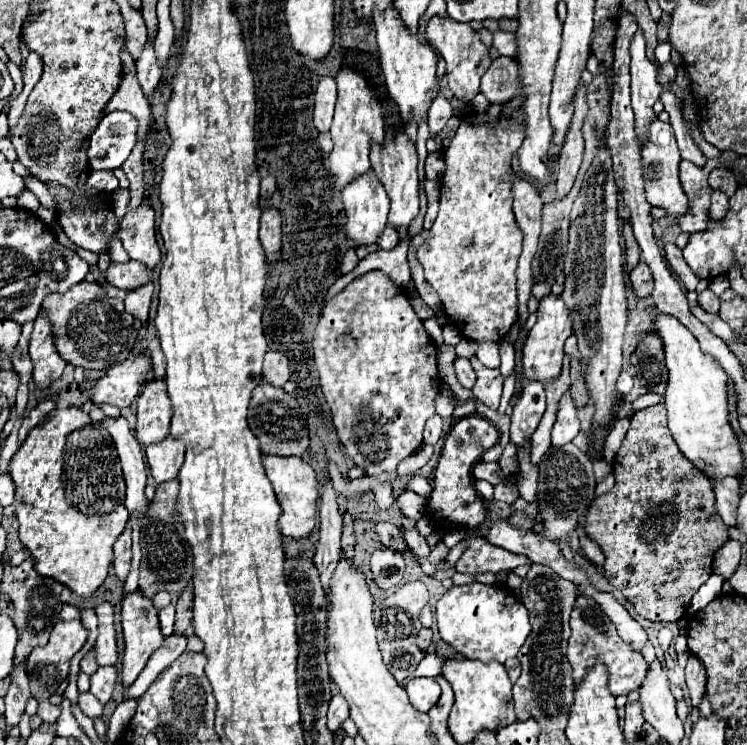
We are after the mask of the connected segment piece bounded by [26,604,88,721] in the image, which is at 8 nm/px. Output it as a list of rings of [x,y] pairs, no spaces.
[[[64,604],[60,612],[60,621],[54,625],[54,631],[50,633],[48,645],[36,649],[36,651],[30,655],[30,659],[26,661],[26,669],[28,669],[28,677],[30,677],[30,687],[32,687],[34,695],[36,695],[38,701],[40,701],[38,715],[40,715],[44,721],[56,721],[56,719],[58,719],[60,709],[58,709],[56,705],[50,705],[48,697],[54,695],[56,689],[60,687],[60,683],[68,677],[70,659],[84,647],[86,639],[88,639],[88,629],[82,625],[79,608],[70,604]]]

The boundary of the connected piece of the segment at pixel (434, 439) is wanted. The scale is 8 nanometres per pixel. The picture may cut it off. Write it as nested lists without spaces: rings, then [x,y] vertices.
[[[434,415],[424,429],[424,443],[426,445],[436,445],[442,437],[442,419],[438,415]]]

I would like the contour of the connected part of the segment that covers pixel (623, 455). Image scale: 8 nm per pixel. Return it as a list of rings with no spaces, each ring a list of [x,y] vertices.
[[[658,403],[654,407],[648,407],[648,409],[642,409],[642,411],[636,411],[632,415],[632,423],[630,423],[630,429],[622,441],[622,447],[620,451],[616,453],[614,457],[614,465],[612,465],[612,473],[614,473],[614,479],[616,479],[616,485],[612,487],[612,491],[600,495],[594,499],[594,505],[590,507],[588,515],[586,515],[586,533],[592,541],[596,541],[600,545],[600,549],[604,551],[606,555],[606,563],[604,563],[604,577],[634,605],[636,613],[642,617],[642,619],[648,619],[648,621],[678,621],[680,617],[684,617],[686,609],[690,607],[690,601],[692,601],[692,595],[708,581],[708,577],[712,575],[712,559],[714,559],[714,553],[724,547],[726,541],[730,541],[728,537],[728,527],[724,525],[722,517],[716,513],[714,509],[714,493],[712,493],[712,485],[710,481],[706,479],[706,475],[698,475],[698,471],[694,471],[694,467],[690,467],[690,463],[686,463],[686,459],[682,459],[682,453],[678,451],[678,445],[674,443],[674,437],[670,435],[670,429],[668,429],[668,423],[666,423],[666,407],[664,403]]]

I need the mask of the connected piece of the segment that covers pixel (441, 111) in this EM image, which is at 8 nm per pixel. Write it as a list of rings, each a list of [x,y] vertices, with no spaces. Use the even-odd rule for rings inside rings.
[[[438,93],[436,99],[432,101],[430,109],[428,109],[428,125],[430,125],[430,131],[436,135],[442,131],[442,127],[446,125],[446,121],[454,115],[454,109],[450,105],[450,101]]]

